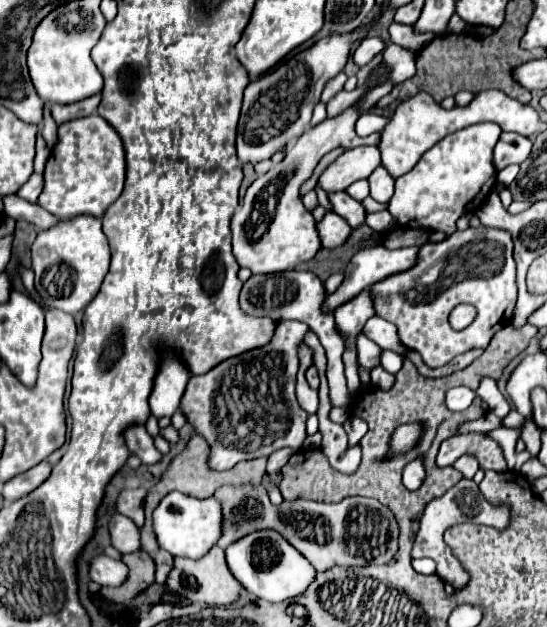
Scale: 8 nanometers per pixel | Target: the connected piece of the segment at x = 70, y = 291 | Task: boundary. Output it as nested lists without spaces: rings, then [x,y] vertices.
[[[74,217],[72,221],[60,221],[40,231],[32,243],[32,271],[36,275],[36,291],[46,305],[76,315],[98,293],[104,275],[110,267],[110,247],[102,233],[102,219],[98,217]]]

